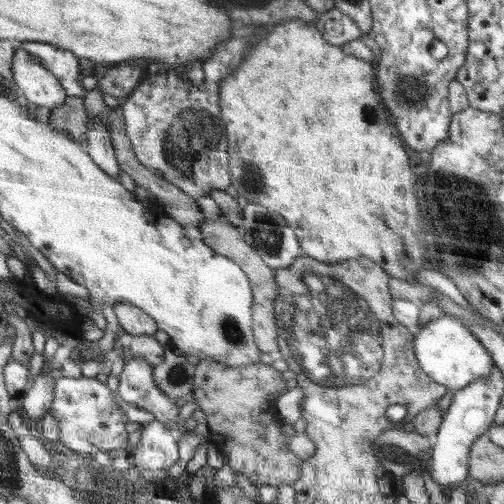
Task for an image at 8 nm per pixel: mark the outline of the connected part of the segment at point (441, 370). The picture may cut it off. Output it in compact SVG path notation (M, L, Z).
M444 315L419 327L415 333L415 358L423 371L437 383L447 386L448 390L457 391L478 381L488 378L496 368L490 351L476 335L456 317Z

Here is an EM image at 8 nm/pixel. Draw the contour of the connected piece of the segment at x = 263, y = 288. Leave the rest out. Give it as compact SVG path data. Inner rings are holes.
M224 217L220 219L207 219L207 222L201 227L204 240L220 254L228 255L233 258L235 263L243 269L244 274L250 279L250 287L252 287L252 332L256 345L262 353L276 352L278 343L276 342L276 316L274 315L274 304L279 298L278 280L275 278L275 271L267 265L262 259L262 256L248 243L244 242L236 228Z

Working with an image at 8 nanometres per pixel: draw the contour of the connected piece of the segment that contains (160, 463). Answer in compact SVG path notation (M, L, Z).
M160 420L148 423L140 445L135 451L131 451L132 461L136 467L144 470L168 470L168 468L172 468L180 460L179 437L176 432L172 431Z

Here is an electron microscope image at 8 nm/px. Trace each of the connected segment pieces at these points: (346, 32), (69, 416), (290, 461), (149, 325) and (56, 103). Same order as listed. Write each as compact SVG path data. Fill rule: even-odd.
M336 8L321 13L317 25L323 37L334 46L342 46L350 40L362 39L363 32L359 26L350 16Z
M85 372L80 378L62 377L57 382L51 413L60 424L61 439L66 446L89 455L96 454L98 450L113 454L120 448L130 449L131 434L126 431L130 420L116 402L110 386L104 380L100 381L97 372Z
M204 359L197 366L195 378L195 396L198 405L209 421L209 426L214 435L211 442L215 442L224 457L235 472L244 474L252 484L261 486L270 484L278 487L284 484L294 484L302 476L303 459L294 452L288 452L288 440L276 440L276 398L272 394L285 393L288 388L287 381L282 373L270 365L257 363L246 367L230 367L218 360Z
M120 303L114 308L119 318L120 327L126 336L142 336L156 334L160 330L159 322L156 322L151 314L142 310L140 306L130 303Z
M17 47L12 70L17 89L28 98L30 104L50 110L66 105L69 97L66 88L40 57Z

